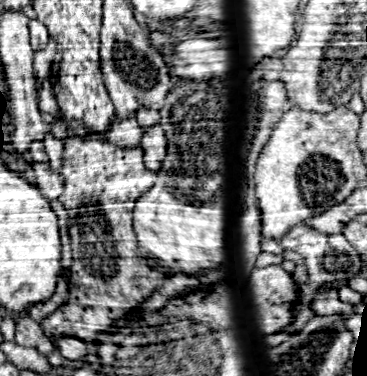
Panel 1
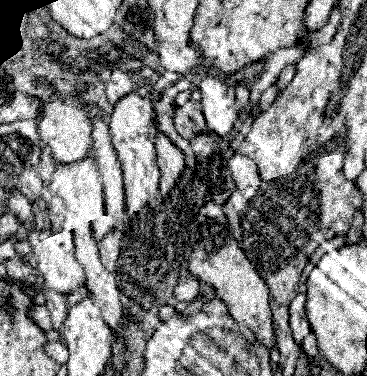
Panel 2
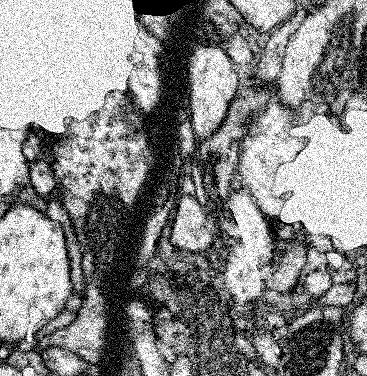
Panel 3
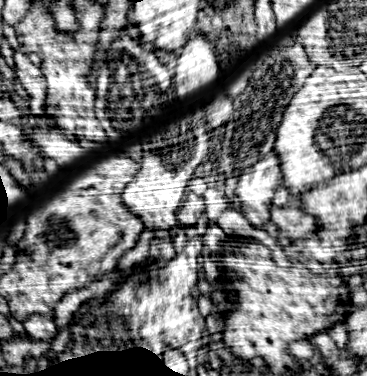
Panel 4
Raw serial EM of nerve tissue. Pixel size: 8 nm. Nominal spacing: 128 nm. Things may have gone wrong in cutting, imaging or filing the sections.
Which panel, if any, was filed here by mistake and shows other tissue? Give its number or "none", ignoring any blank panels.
none

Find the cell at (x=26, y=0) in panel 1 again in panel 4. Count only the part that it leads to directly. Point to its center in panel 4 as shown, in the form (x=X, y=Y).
(x=17, y=5)

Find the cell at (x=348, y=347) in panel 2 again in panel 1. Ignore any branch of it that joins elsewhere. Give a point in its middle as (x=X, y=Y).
(x=24, y=233)

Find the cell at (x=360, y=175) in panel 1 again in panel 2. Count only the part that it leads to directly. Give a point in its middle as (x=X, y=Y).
(x=74, y=209)

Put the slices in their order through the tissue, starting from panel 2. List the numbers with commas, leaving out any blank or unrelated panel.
2, 3, 1, 4

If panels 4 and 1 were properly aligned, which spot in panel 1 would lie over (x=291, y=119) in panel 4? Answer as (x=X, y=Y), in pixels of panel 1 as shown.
(x=271, y=156)

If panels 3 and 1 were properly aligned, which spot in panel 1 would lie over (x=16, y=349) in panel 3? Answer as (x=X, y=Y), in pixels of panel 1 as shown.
(x=28, y=327)

